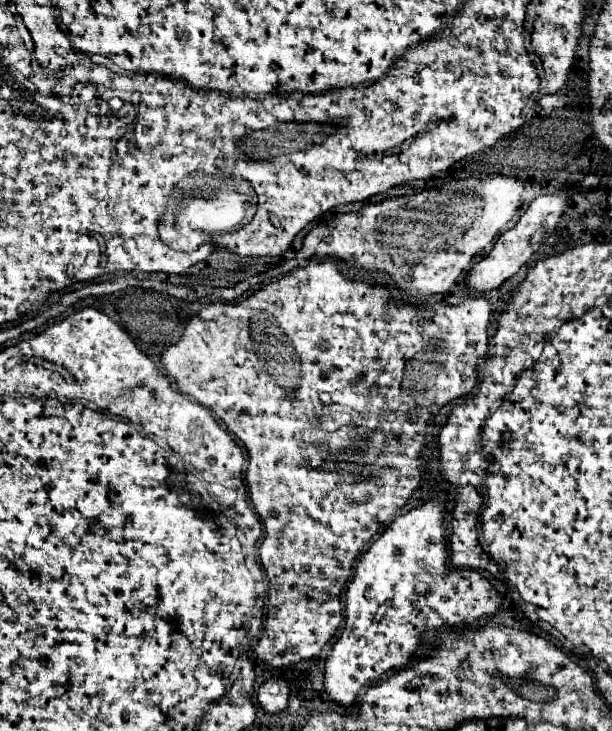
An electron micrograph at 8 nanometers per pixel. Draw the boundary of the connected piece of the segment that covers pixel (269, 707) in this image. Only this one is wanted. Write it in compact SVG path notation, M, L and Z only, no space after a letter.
M269 678L255 696L257 704L267 712L267 714L279 714L289 700L289 686L283 678Z

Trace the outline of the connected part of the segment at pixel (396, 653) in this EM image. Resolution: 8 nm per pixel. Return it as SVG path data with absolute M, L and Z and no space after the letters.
M439 494L433 502L427 502L409 514L395 518L395 522L361 554L345 592L345 628L325 662L325 688L341 708L351 708L357 692L377 682L387 670L405 668L411 662L415 650L421 648L425 632L465 626L499 612L501 598L497 590L477 570L445 566L447 546L443 536L443 512L445 506Z

